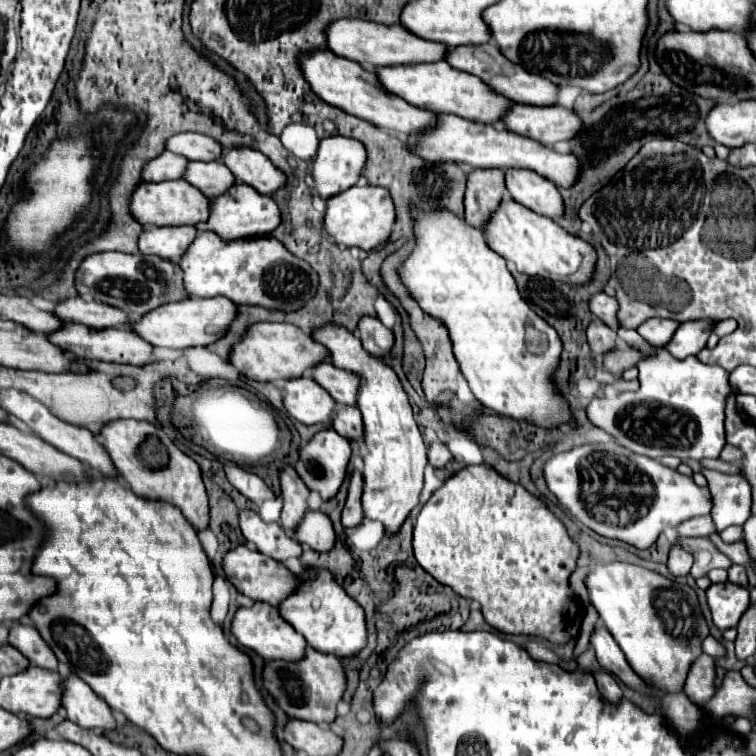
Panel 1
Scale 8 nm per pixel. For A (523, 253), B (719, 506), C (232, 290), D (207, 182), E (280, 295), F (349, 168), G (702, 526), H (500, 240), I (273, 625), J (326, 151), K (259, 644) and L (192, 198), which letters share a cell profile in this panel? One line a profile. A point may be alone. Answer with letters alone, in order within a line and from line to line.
A H
B
C E
D
F J
G
I K
L

